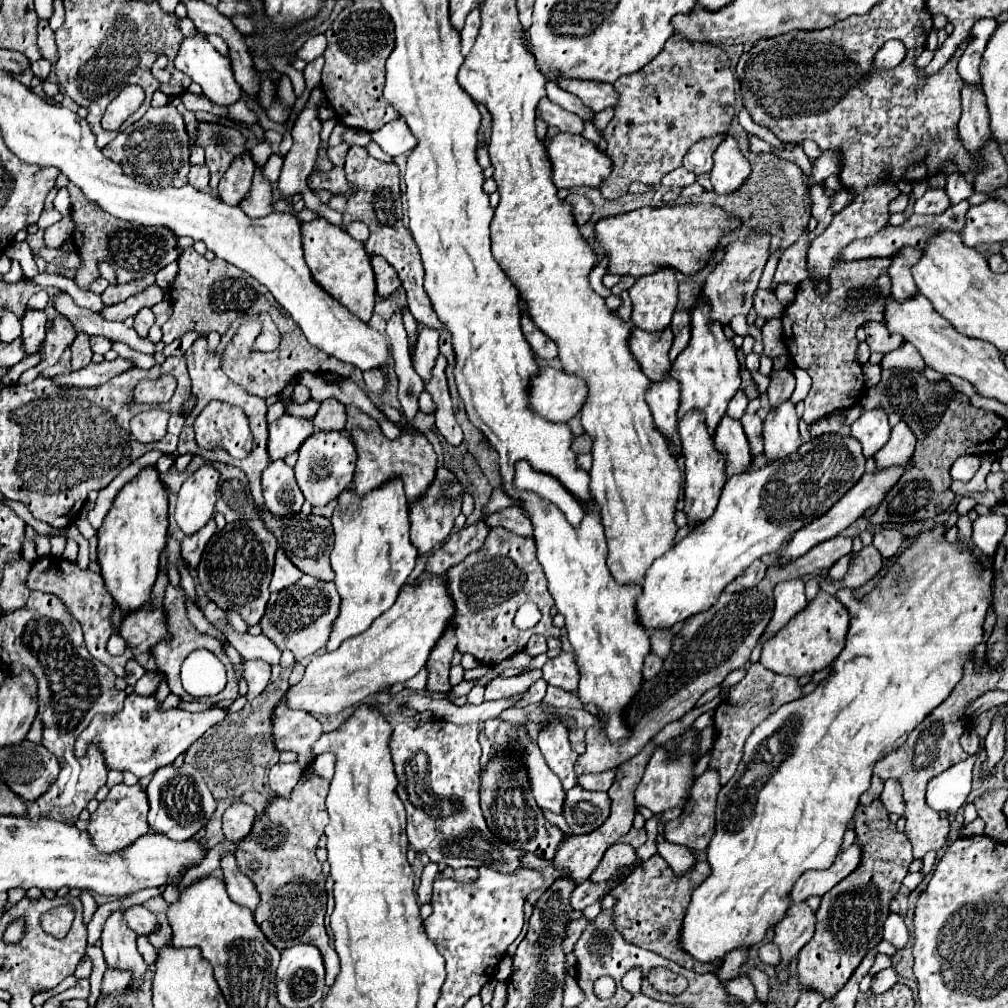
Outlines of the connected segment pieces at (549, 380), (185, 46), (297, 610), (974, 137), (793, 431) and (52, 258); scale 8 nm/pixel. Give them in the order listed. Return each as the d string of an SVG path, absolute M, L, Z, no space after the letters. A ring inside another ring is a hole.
M542 366L538 374L530 378L528 406L534 414L546 418L548 422L568 422L580 412L584 398L584 382L564 370Z
M196 30L196 34L192 38L184 38L182 46L178 50L178 56L174 60L174 66L178 70L182 70L184 74L188 74L194 82L198 82L202 86L202 92L216 104L220 106L228 106L234 104L240 98L240 84L234 80L232 74L232 66L230 60L226 56L222 56L206 38L204 32Z
M302 576L296 584L272 592L266 612L260 620L262 634L266 634L280 650L290 650L296 660L312 656L318 650L326 648L330 626L338 614L340 596L334 582L322 582L312 576Z
M964 84L960 94L962 94L962 116L958 122L960 138L972 154L978 154L982 144L990 140L988 138L988 110L986 110L984 94L980 90L980 84L976 86Z
M784 400L780 406L770 408L764 420L764 454L768 460L784 458L796 452L800 446L798 414L792 400Z
M43 248L42 250L32 249L32 253L35 257L41 257L46 262L54 262L65 268L78 269L81 265L81 259L77 251L65 252L60 248Z

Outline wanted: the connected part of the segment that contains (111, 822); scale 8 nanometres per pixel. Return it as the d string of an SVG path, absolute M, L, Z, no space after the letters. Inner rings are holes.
M124 782L118 786L112 786L106 800L100 802L98 810L92 814L92 822L88 826L88 832L92 834L92 840L100 850L116 852L124 846L132 844L140 834L146 834L150 830L148 826L148 794L146 788L140 784L126 786Z

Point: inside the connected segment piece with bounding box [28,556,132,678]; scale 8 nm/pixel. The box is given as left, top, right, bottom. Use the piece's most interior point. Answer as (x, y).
(83, 592)

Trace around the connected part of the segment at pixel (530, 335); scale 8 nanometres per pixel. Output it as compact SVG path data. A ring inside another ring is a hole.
M522 304L522 318L520 318L520 322L522 322L522 332L524 332L524 336L526 336L532 352L536 356L540 356L544 360L552 360L552 358L558 356L558 346L542 330L538 330L532 324L532 318L526 314L524 304Z

